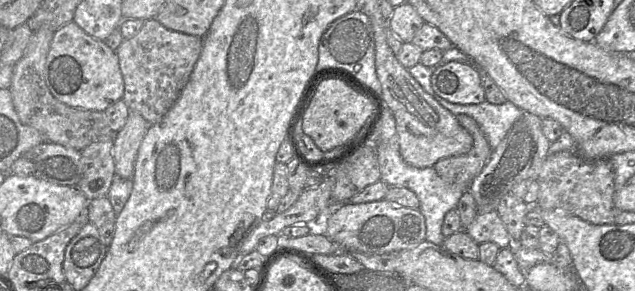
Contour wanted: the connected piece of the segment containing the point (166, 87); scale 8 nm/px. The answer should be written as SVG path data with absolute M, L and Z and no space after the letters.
M152 18L146 20L134 37L125 39L115 51L125 84L123 100L130 111L138 112L151 125L159 122L178 100L189 81L202 50L203 38L165 28Z

